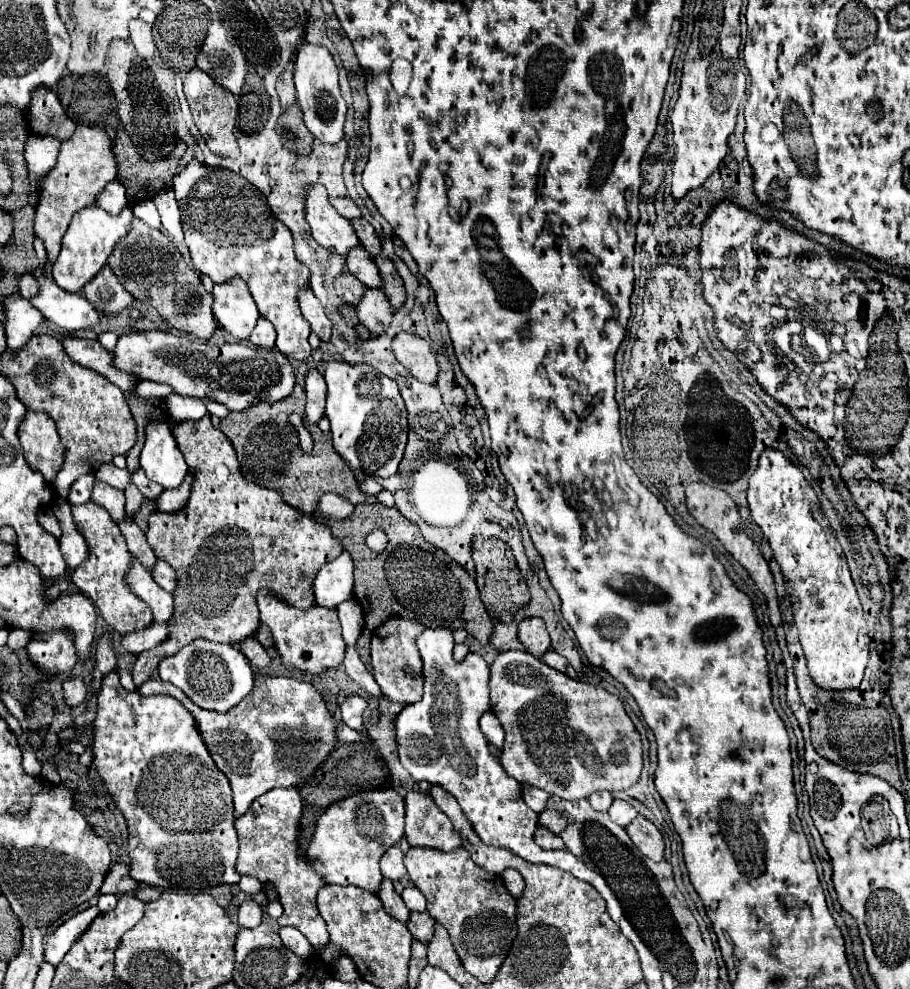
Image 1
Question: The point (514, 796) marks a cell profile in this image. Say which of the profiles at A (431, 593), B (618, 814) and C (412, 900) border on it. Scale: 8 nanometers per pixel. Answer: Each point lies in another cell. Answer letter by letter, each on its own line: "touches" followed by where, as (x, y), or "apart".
A: touches (439, 628)
B: apart
C: apart

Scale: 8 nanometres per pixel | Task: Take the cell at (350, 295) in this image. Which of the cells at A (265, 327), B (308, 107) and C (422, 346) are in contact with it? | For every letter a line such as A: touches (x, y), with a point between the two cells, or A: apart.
A: apart
B: apart
C: apart

